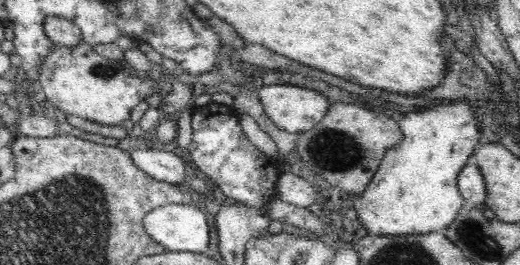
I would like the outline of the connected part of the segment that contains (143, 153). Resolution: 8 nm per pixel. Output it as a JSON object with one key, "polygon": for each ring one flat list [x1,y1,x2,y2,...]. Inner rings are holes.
{"polygon":[[159,146,151,148,135,147,129,151,131,160,142,171,154,177,158,181,184,185,192,192,208,191,208,186,199,178,186,180,186,167,184,166,185,155,176,155,170,151,162,150]]}

